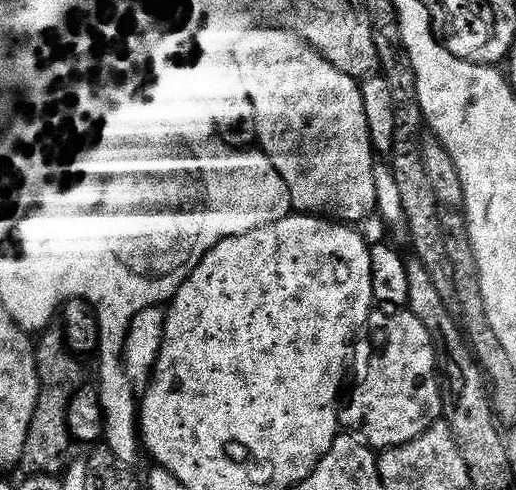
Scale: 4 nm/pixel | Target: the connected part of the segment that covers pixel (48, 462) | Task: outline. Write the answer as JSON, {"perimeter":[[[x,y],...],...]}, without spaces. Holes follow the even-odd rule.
{"perimeter":[[[50,328],[40,335],[41,343],[36,343],[37,379],[41,382],[41,397],[35,408],[35,416],[31,420],[31,428],[27,432],[27,444],[23,455],[24,465],[30,466],[33,474],[53,474],[62,469],[66,461],[65,453],[71,447],[69,425],[67,424],[67,405],[70,397],[81,389],[86,381],[81,371],[82,359],[69,349],[64,333],[60,329]],[[49,402],[61,402],[52,406]],[[61,461],[62,466],[61,466]],[[61,466],[61,467],[60,467]]]}

